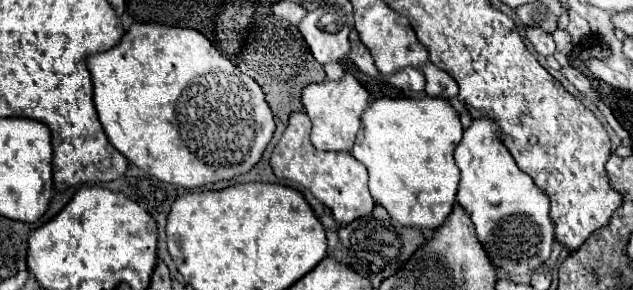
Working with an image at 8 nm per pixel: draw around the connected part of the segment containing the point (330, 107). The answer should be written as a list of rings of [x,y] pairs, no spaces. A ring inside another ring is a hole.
[[[344,74],[342,80],[324,80],[318,84],[308,84],[302,92],[302,104],[306,114],[312,120],[312,134],[310,140],[318,150],[342,150],[350,152],[360,130],[362,112],[370,104],[370,96],[364,86],[350,74]]]

